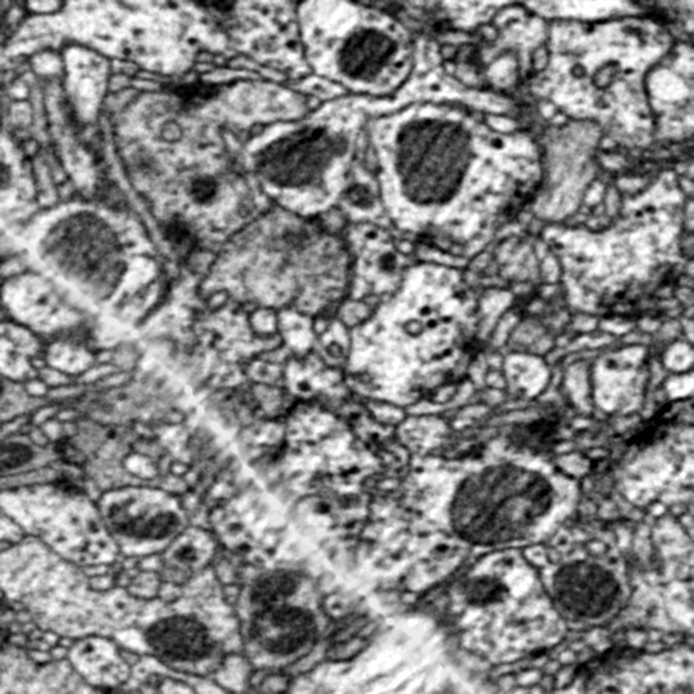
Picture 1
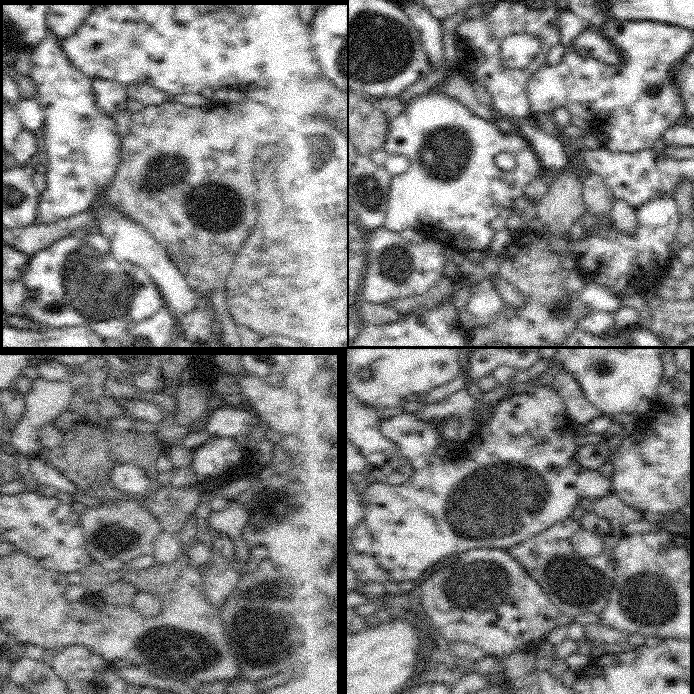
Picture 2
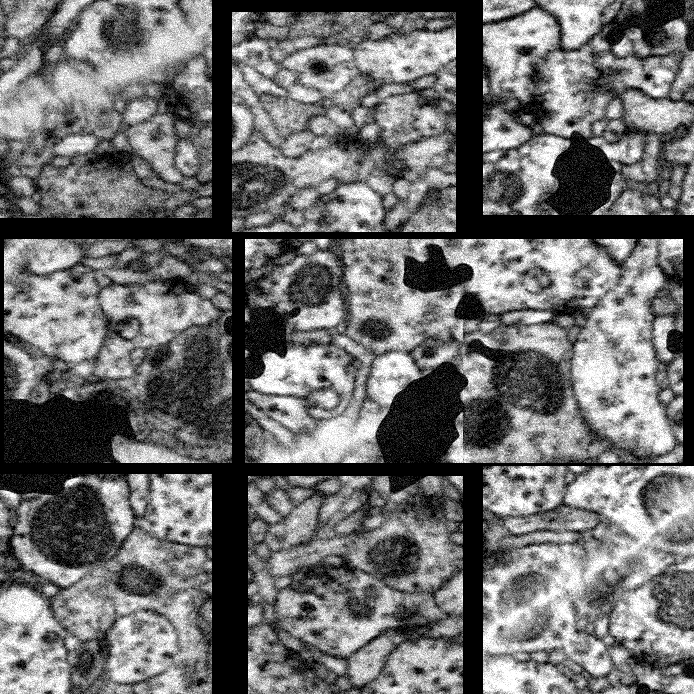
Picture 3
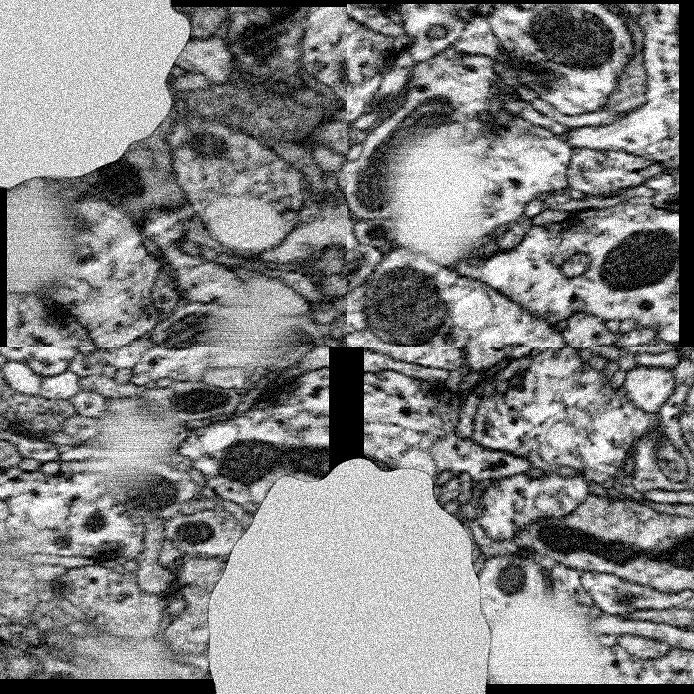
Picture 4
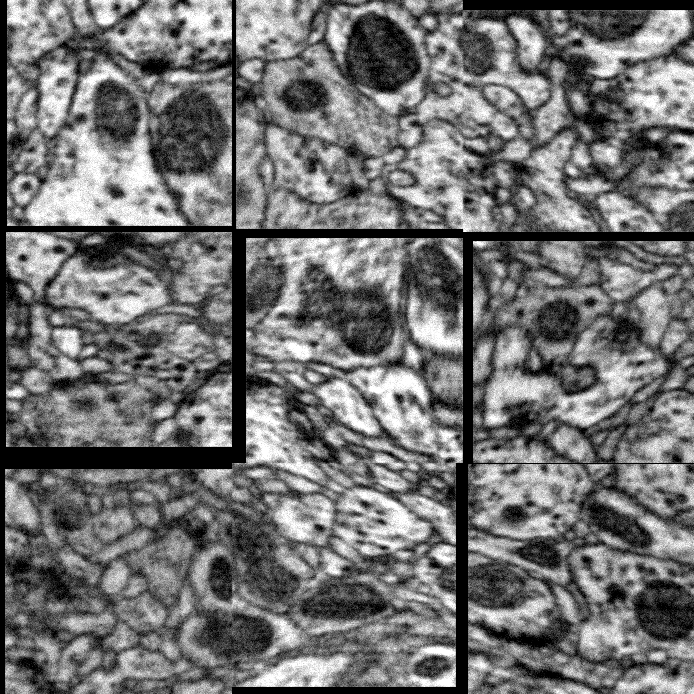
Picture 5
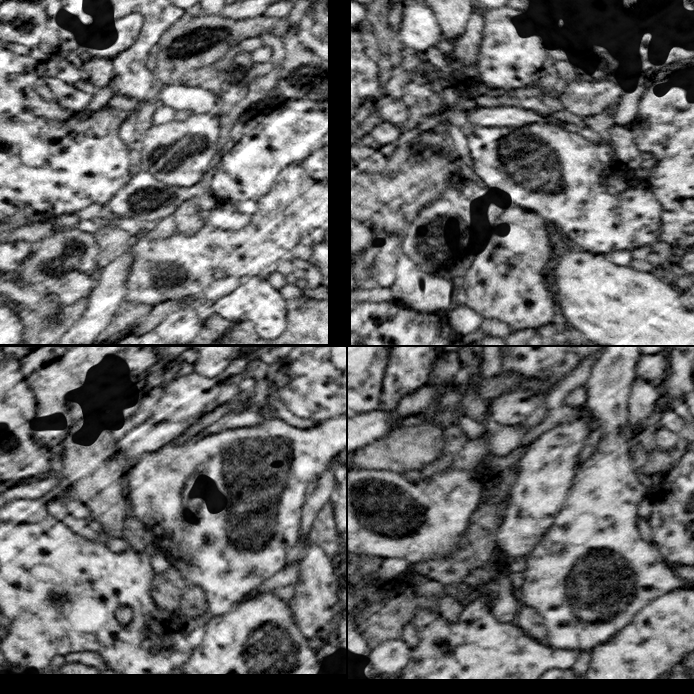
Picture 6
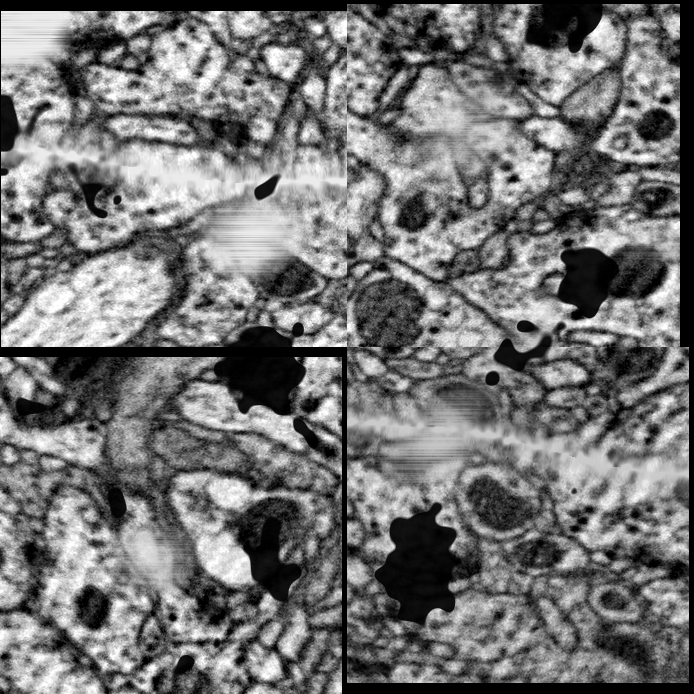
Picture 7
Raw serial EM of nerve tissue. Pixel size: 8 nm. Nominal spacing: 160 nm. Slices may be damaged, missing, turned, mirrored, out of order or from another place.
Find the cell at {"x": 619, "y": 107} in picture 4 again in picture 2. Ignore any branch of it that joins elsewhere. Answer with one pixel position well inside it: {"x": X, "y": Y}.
{"x": 560, "y": 209}

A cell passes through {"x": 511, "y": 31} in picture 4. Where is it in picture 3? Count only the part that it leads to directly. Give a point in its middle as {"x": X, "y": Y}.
{"x": 572, "y": 88}

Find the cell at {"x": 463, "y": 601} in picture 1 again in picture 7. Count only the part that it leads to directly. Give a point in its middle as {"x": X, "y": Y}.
{"x": 219, "y": 292}

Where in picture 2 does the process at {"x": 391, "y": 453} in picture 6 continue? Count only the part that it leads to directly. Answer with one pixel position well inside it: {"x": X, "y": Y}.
{"x": 186, "y": 174}

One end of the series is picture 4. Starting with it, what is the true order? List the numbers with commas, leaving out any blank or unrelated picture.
4, 7, 6, 1, 2, 3, 5

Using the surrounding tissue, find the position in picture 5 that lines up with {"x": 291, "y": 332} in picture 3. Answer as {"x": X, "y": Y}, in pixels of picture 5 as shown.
{"x": 442, "y": 341}

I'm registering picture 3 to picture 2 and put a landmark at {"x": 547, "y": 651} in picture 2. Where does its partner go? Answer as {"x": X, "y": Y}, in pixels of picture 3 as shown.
{"x": 614, "y": 668}

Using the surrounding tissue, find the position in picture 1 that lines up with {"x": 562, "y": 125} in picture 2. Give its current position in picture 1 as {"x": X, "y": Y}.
{"x": 555, "y": 130}

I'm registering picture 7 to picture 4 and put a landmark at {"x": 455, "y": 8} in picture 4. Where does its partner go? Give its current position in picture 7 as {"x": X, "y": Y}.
{"x": 455, "y": 12}

